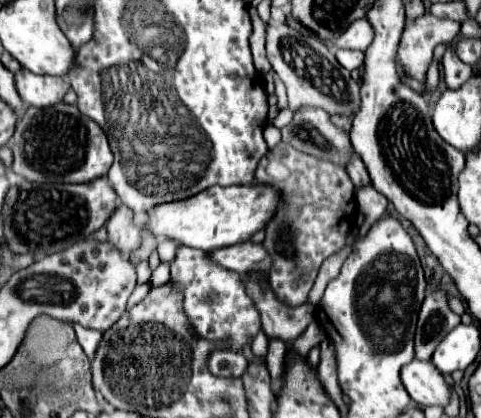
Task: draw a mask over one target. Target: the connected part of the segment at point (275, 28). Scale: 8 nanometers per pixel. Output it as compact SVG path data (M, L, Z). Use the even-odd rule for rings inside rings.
M268 25L266 27L266 55L276 71L276 75L284 81L288 91L290 109L300 109L304 105L320 107L332 113L356 115L360 109L360 85L350 77L334 57L334 53L318 39L298 33L288 25Z

